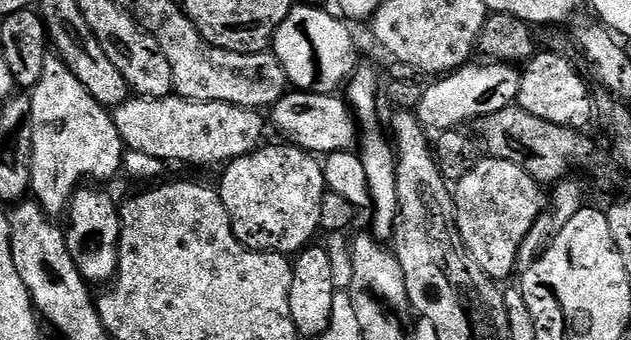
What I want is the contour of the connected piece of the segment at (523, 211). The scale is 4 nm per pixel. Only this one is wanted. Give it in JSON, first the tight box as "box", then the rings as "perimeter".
{"box":[456,158,548,282],"perimeter":[[[487,158],[481,160],[467,176],[461,177],[457,185],[456,196],[466,207],[465,218],[459,219],[458,228],[462,232],[462,241],[466,243],[466,249],[474,255],[474,260],[491,278],[499,282],[505,282],[514,272],[514,267],[519,267],[521,247],[528,238],[534,224],[542,216],[548,207],[548,192],[540,183],[537,175],[525,163],[517,164],[514,160],[493,160]]]}

